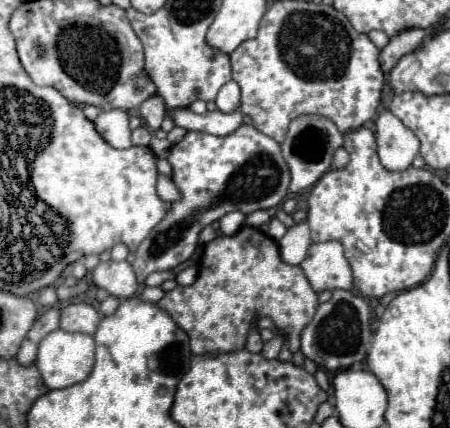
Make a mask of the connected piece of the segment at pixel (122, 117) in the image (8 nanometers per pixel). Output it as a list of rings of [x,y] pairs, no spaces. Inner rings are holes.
[[[105,110],[97,116],[95,128],[113,148],[131,148],[129,114],[125,110]]]

